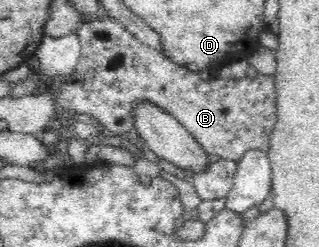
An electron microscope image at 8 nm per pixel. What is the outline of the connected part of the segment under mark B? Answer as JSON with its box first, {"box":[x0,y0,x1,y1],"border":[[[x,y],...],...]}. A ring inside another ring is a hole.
{"box":[55,17,277,162],"border":[[[111,17],[96,18],[92,23],[83,23],[76,29],[76,37],[81,46],[79,63],[72,71],[71,77],[55,85],[55,100],[63,110],[94,117],[99,121],[99,125],[104,127],[102,132],[111,137],[117,133],[135,131],[134,107],[141,100],[147,100],[177,118],[207,153],[219,155],[220,159],[238,162],[251,149],[267,153],[270,135],[276,123],[277,95],[273,76],[258,74],[255,79],[246,76],[236,81],[217,77],[203,81],[198,73],[181,67],[156,49],[141,43],[135,35],[131,34],[131,31]]]}

